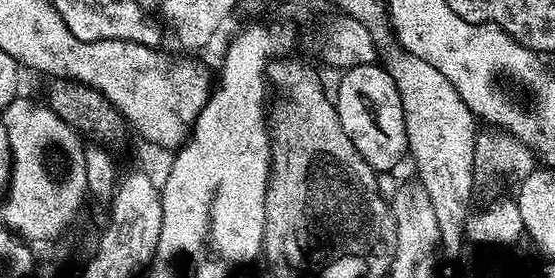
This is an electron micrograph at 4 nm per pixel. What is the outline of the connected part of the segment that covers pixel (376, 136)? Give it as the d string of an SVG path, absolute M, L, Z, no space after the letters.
M380 64L350 67L339 76L341 78L336 86L336 94L334 90L334 101L338 120L342 120L346 136L350 136L354 148L358 148L373 170L395 171L395 166L408 154L408 137L402 96L398 96L394 80Z

